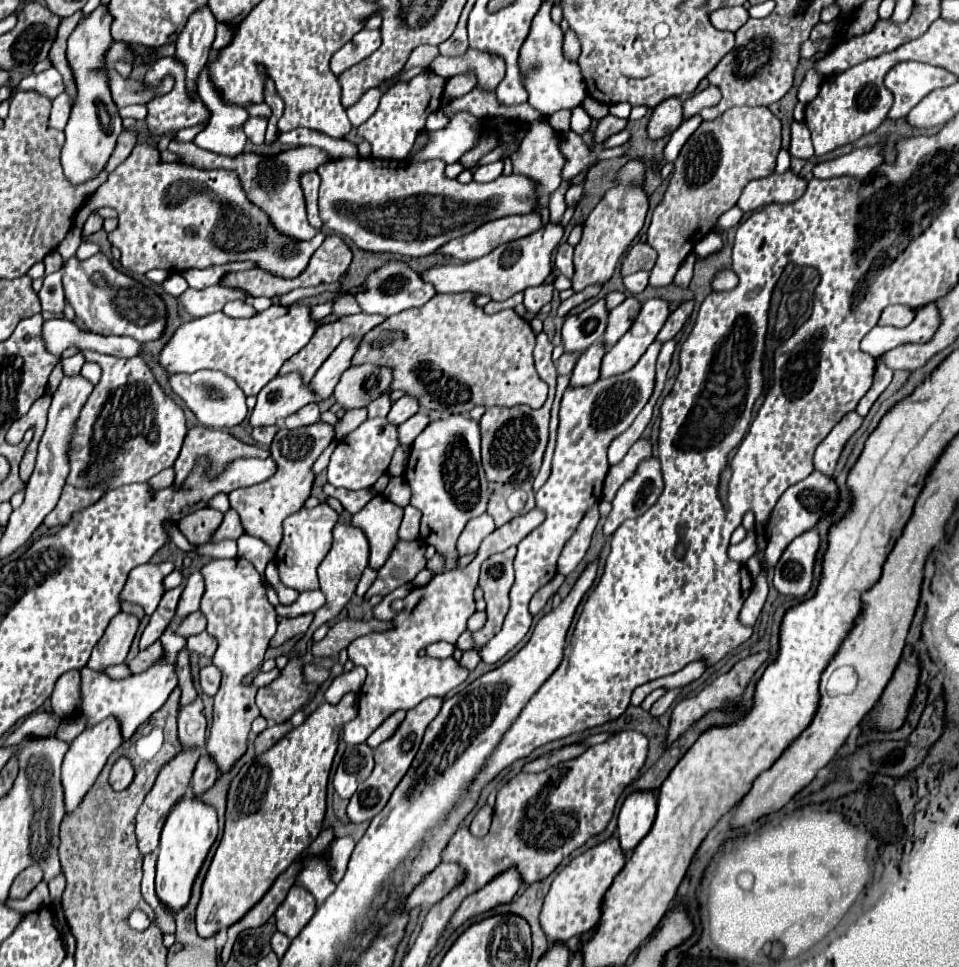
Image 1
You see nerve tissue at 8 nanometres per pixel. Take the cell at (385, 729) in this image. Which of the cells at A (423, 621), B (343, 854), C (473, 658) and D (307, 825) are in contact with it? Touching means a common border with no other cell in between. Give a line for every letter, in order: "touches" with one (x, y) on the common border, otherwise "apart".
A: touches (383, 721)
B: apart
C: apart
D: apart

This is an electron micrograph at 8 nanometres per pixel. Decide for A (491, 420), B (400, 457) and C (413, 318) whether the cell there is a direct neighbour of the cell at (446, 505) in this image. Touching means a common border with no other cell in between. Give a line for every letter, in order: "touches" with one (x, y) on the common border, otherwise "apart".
A: touches (483, 467)
B: touches (407, 460)
C: touches (456, 413)

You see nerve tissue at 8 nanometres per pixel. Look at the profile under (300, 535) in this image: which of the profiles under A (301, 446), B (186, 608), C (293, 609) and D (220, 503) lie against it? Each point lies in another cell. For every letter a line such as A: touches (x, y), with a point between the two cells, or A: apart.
A: touches (283, 527)
B: apart
C: touches (310, 590)
D: apart

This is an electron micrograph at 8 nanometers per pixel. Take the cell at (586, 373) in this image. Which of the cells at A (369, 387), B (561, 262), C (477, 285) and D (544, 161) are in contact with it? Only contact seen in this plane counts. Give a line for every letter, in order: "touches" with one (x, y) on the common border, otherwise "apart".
A: apart
B: apart
C: apart
D: apart

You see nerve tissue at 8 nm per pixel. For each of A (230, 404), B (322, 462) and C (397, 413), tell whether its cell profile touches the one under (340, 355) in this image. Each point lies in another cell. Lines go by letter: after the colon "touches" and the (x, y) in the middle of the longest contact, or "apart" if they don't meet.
A: apart
B: apart
C: apart

